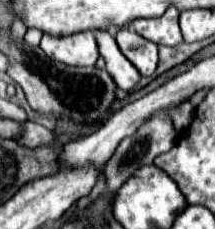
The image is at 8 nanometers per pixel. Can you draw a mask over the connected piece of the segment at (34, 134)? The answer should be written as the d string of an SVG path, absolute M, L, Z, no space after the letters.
M26 121L24 123L26 127L26 133L22 135L22 139L18 139L18 143L26 145L26 147L40 147L40 145L48 145L52 139L54 139L54 133L44 129L42 125L38 123L32 123L32 121Z

